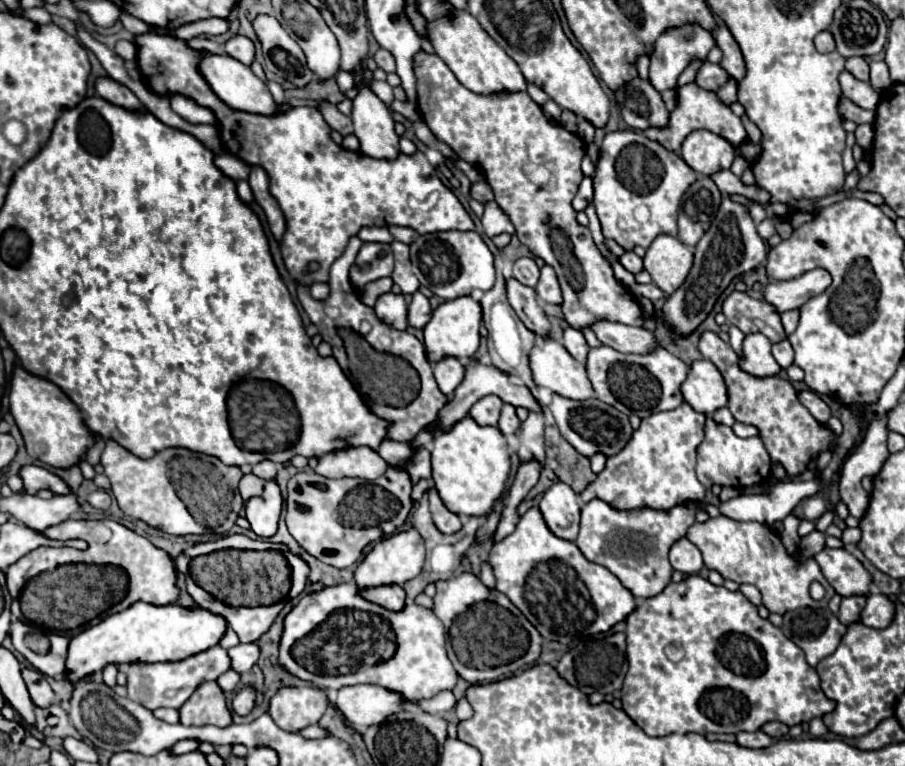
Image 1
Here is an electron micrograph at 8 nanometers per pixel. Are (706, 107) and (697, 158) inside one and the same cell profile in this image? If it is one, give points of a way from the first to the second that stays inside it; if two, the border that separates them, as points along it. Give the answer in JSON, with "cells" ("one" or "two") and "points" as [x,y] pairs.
{"cells":"two","points":[[679,153],[682,142],[690,132],[704,129],[728,140],[734,147],[735,155]]}

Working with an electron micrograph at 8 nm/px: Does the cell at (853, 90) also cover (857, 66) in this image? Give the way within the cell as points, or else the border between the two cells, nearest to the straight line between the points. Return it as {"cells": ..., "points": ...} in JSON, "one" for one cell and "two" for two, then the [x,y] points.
{"cells":"two","points":[[845,69],[850,74],[852,74],[854,78],[857,78],[862,82],[869,83]]}

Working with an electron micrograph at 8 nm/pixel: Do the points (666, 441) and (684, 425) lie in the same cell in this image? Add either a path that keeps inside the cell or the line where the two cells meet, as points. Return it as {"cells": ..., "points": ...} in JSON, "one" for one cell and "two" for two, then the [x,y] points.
{"cells":"one","points":[[676,435]]}

